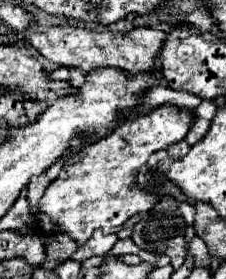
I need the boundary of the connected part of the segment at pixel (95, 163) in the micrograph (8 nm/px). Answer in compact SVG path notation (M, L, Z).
M160 105L146 115L128 117L106 139L90 143L92 147L102 145L100 151L80 149L74 155L74 165L62 167L58 179L46 187L42 199L38 201L40 213L48 215L56 229L70 235L78 245L84 245L96 229L102 233L118 231L134 213L148 211L158 201L156 195L144 193L136 187L136 175L150 153L166 149L186 137L192 117L194 115L190 111L170 105Z

